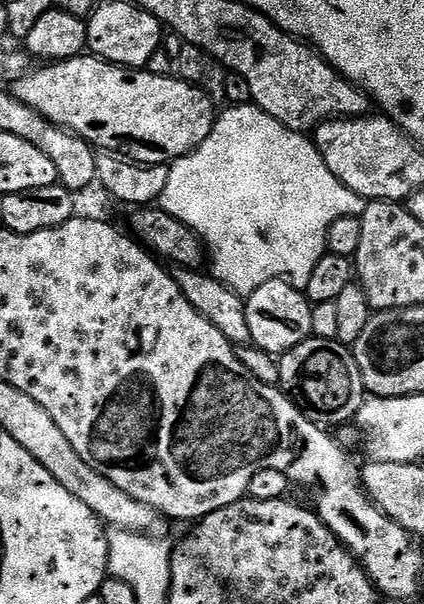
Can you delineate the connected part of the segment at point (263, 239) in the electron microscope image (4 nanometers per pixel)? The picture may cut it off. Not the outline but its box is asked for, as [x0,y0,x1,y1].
[160,105,367,297]

